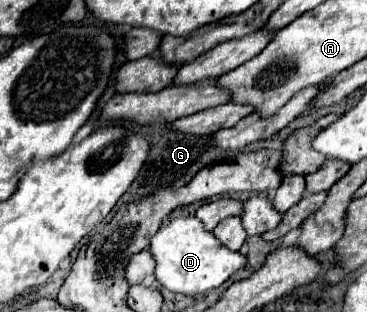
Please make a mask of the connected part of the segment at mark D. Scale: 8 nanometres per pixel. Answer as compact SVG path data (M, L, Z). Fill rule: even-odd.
M179 217L179 219L169 221L165 229L157 231L149 239L149 247L151 247L151 255L157 261L155 279L165 289L175 291L175 293L183 293L183 295L201 295L205 291L211 291L211 289L219 287L221 283L225 283L235 271L239 271L239 269L243 269L247 265L247 257L241 251L231 251L223 243L219 243L219 239L211 231L207 231L197 217Z

